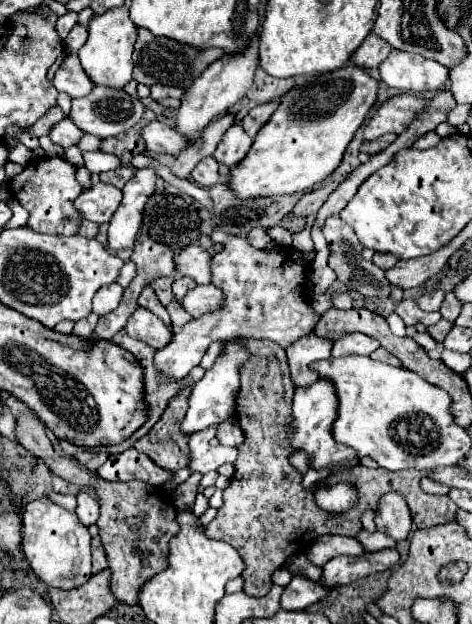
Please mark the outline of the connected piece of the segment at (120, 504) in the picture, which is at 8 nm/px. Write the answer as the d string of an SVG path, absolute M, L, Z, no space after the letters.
M23 412L19 422L17 422L17 440L23 448L27 448L33 456L41 458L53 474L59 478L79 484L83 488L91 488L95 492L95 498L99 502L101 514L97 520L99 528L99 538L107 554L109 570L111 570L111 592L113 596L125 604L125 606L135 606L139 604L139 590L141 584L149 582L157 572L165 570L165 560L169 556L169 540L177 536L177 520L175 520L175 506L173 502L169 504L163 500L157 488L141 482L141 480L131 480L131 482L105 482L101 480L95 472L75 464L69 456L61 456L53 450L51 440L47 438L43 424L39 422L37 414L33 412Z

